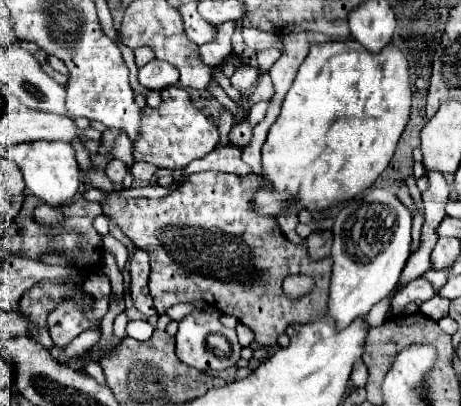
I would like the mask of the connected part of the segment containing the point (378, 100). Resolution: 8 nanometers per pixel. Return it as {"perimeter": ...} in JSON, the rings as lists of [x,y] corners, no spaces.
{"perimeter":[[[353,40],[313,46],[305,62],[299,66],[297,78],[283,100],[281,114],[271,124],[263,144],[261,176],[271,184],[271,188],[263,188],[251,204],[259,214],[277,218],[285,208],[295,214],[303,208],[315,212],[359,196],[389,166],[397,140],[409,120],[409,108],[409,64],[403,52],[395,46],[385,46],[381,54],[371,54]]]}

